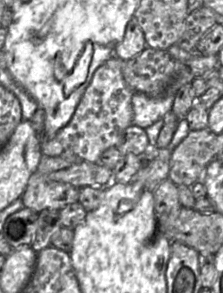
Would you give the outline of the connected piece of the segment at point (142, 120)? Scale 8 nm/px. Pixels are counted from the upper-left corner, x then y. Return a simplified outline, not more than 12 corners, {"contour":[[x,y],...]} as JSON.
{"contour":[[135,92],[133,124],[144,129],[172,109],[175,95]]}

